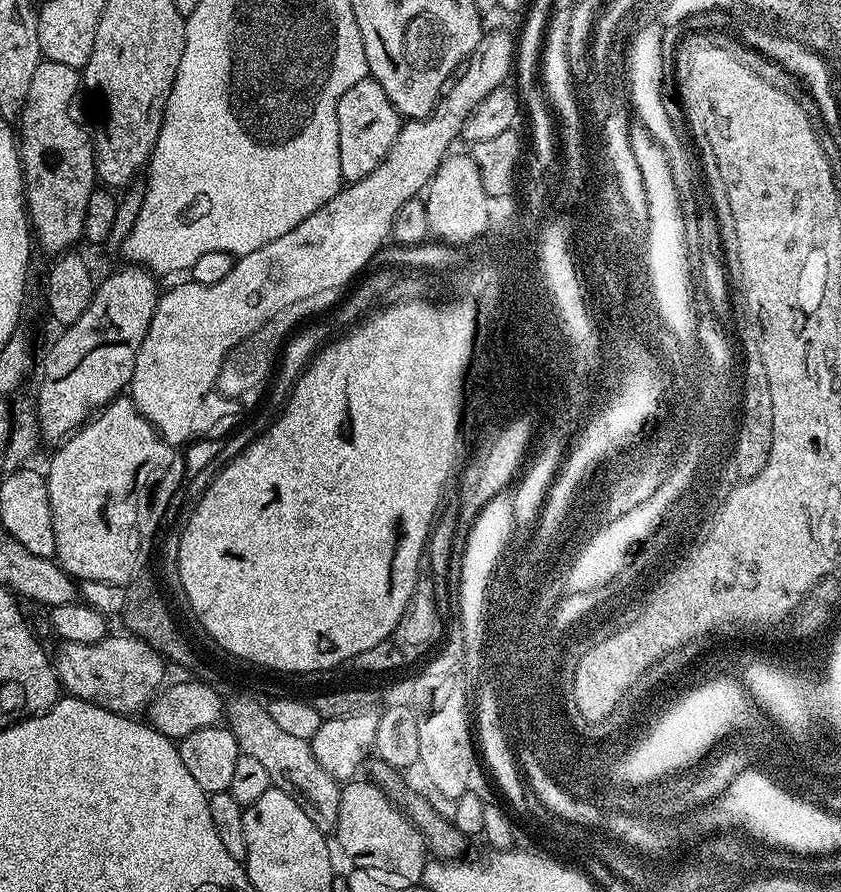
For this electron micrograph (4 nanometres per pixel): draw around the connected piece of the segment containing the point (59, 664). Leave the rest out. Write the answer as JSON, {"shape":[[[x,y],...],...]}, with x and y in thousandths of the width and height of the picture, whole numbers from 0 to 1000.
{"shape":[[[130,711],[111,722],[73,721],[67,735],[64,731],[64,748],[73,772],[80,779],[132,798],[162,800],[166,793],[168,797],[191,775],[197,744],[170,717],[156,711],[146,712]]]}

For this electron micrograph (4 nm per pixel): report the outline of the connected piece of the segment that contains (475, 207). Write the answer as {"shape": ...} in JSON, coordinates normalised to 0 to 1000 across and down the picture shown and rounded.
{"shape":[[[534,173],[521,186],[521,191],[509,203],[507,212],[507,228],[509,231],[509,254],[515,266],[524,270],[551,271],[566,256],[571,256],[571,224],[576,224],[578,213],[573,209],[573,195],[568,195],[568,186],[561,180],[560,174],[541,175]]]}

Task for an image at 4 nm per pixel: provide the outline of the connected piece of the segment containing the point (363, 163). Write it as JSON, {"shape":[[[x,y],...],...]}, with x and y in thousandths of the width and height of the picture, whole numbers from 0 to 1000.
{"shape":[[[445,89],[421,92],[402,110],[402,164],[404,165],[404,196],[410,203],[429,202],[447,189],[476,149],[478,131],[472,126],[464,110],[459,110],[459,101]]]}

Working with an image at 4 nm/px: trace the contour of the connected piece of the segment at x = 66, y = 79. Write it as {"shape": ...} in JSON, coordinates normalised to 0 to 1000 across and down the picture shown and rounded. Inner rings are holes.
{"shape":[[[49,66],[40,78],[40,87],[36,87],[36,101],[31,105],[26,120],[21,126],[21,165],[24,182],[29,186],[29,223],[33,234],[33,246],[40,269],[62,285],[76,285],[84,274],[96,272],[100,263],[100,246],[102,244],[102,226],[107,226],[109,212],[115,210],[114,177],[112,161],[95,139],[81,124],[86,121],[86,111],[90,108],[90,98],[98,94],[94,80],[83,74],[74,74],[74,70]]]}

